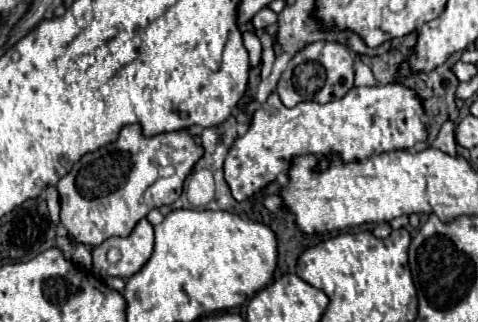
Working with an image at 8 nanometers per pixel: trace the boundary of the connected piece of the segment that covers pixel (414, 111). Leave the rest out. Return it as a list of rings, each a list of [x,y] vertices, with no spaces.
[[[402,84],[352,88],[344,98],[316,104],[300,102],[294,108],[286,108],[278,94],[272,92],[266,106],[260,106],[248,124],[246,134],[236,138],[226,162],[224,174],[232,196],[238,202],[252,198],[272,184],[278,174],[290,172],[292,158],[306,154],[338,156],[342,162],[354,162],[370,158],[374,152],[388,152],[394,148],[410,148],[426,140],[426,126],[420,120],[422,106],[414,90]]]

